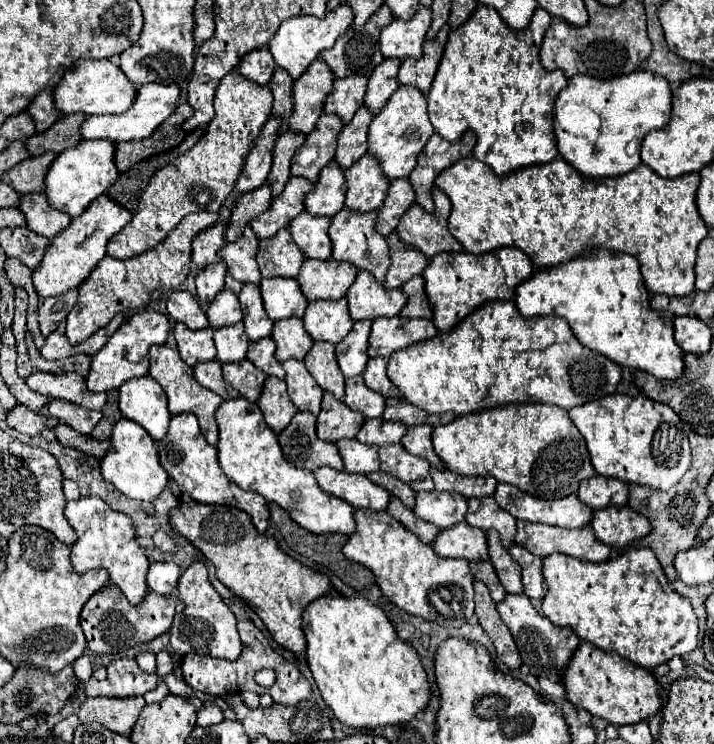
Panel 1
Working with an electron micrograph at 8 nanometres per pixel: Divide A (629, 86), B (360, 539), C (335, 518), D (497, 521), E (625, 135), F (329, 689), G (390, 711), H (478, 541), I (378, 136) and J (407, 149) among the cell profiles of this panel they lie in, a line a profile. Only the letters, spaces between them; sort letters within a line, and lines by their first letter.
A E
B
C
D
F G
H
I J

